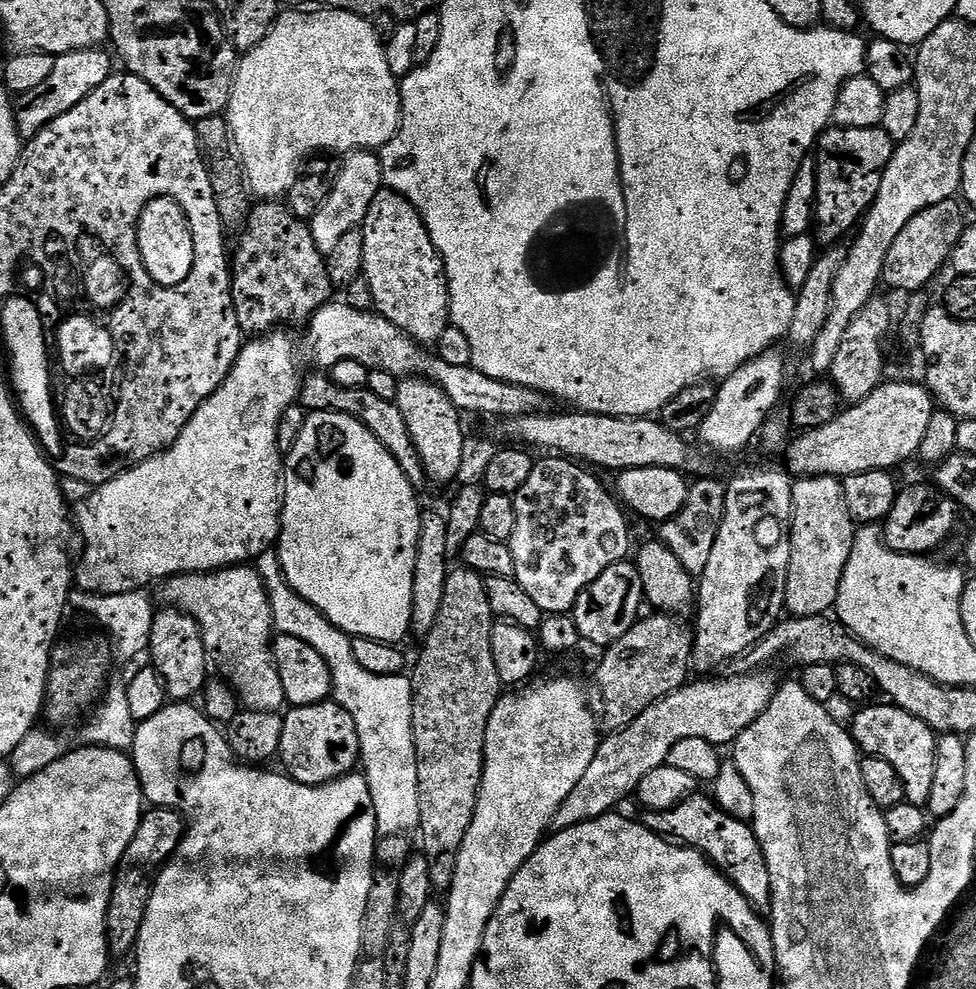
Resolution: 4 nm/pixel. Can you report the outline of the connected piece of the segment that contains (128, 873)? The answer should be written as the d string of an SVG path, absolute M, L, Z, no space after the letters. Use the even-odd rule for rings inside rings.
M152 806L140 817L140 825L122 854L116 874L112 877L110 906L106 914L108 951L113 957L124 956L139 945L142 918L146 918L148 899L152 893L154 877L171 860L180 839L186 835L186 820L175 808Z

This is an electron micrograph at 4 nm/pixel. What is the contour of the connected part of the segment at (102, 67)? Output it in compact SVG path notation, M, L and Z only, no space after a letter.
M103 47L87 48L57 56L53 72L36 89L26 90L15 97L12 113L21 141L34 139L42 130L46 130L46 126L50 126L50 122L54 122L54 118L62 118L66 110L74 110L74 106L82 102L82 98L94 94L94 90L98 90L102 82L114 75L113 53L104 51Z

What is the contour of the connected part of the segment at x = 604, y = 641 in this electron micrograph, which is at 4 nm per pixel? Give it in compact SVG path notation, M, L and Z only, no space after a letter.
M621 562L610 566L576 599L574 615L578 622L581 641L603 650L622 634L629 632L641 619L640 607L645 607L644 582L635 563Z

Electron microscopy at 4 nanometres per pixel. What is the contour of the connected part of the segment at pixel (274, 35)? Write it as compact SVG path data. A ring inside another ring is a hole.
M324 8L320 12L288 12L281 11L276 18L276 24L249 52L239 57L236 66L236 77L232 83L232 93L228 99L226 109L227 126L231 132L231 141L234 152L239 157L239 162L244 170L248 191L253 197L264 202L272 202L283 197L288 187L295 182L298 169L309 158L317 154L347 154L361 150L379 150L392 141L400 125L400 86L398 77L390 70L390 62L386 62L384 53L385 44L379 40L378 34L372 28L371 19L359 16L357 12L344 12L340 8Z

